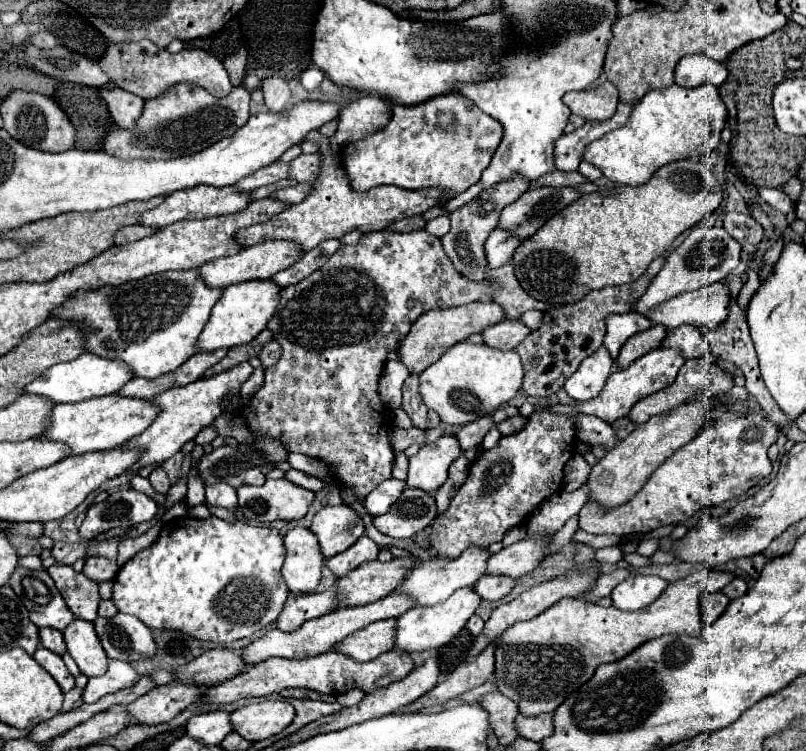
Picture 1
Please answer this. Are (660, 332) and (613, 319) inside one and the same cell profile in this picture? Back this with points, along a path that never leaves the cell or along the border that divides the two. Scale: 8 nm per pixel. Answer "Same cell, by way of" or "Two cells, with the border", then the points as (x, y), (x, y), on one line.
Two cells, with the border (614, 362), (618, 359), (622, 346), (634, 334), (651, 328), (653, 323)

